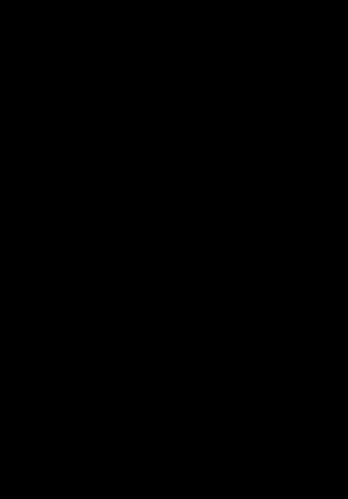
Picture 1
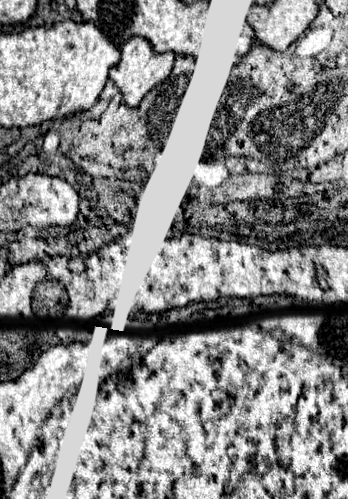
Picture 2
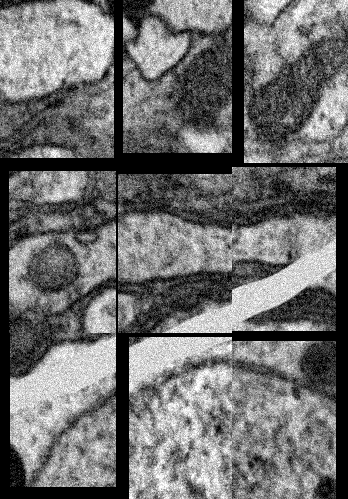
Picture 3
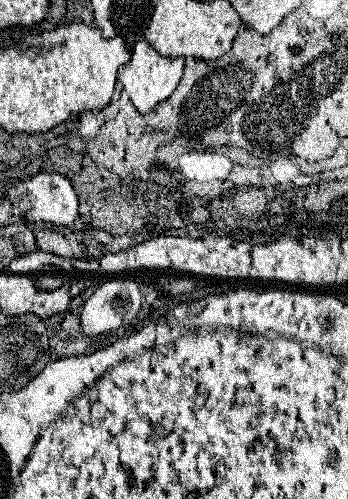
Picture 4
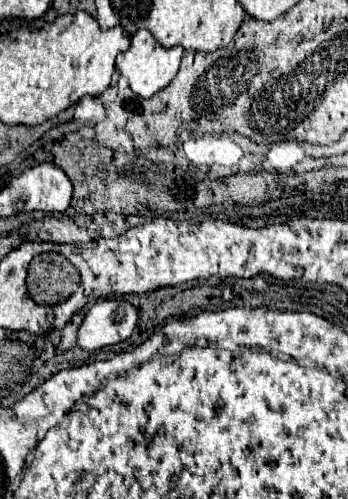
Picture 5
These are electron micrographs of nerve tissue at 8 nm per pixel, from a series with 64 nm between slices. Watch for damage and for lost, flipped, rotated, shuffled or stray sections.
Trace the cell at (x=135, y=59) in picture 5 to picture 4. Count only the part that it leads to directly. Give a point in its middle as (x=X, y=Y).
(x=150, y=80)

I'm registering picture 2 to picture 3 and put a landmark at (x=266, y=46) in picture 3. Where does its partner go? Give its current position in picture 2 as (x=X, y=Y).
(x=278, y=69)

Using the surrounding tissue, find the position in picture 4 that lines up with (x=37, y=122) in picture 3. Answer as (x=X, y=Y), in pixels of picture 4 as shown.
(x=45, y=151)

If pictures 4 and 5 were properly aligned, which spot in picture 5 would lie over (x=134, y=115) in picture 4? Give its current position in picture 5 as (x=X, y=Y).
(x=135, y=101)

